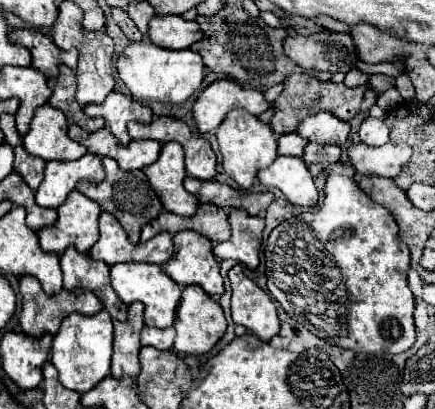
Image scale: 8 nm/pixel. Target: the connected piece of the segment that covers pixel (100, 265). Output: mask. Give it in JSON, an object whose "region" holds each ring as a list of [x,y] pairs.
{"region":[[[73,248],[61,254],[63,288],[65,290],[89,290],[93,292],[111,314],[113,320],[125,322],[127,306],[117,298],[109,282],[109,266],[105,262],[93,260],[89,254],[81,254]]]}

